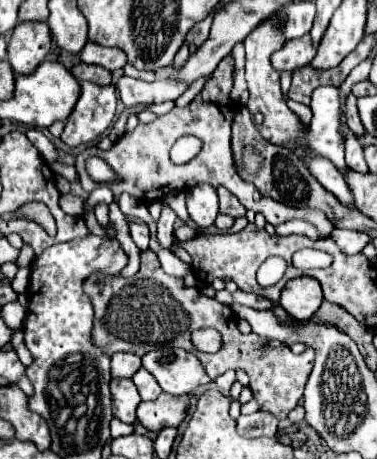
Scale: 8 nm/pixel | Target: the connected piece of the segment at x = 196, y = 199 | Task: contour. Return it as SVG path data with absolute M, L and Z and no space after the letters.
M197 185L189 187L185 193L187 193L187 211L191 219L201 227L213 225L219 211L217 191L211 185Z

